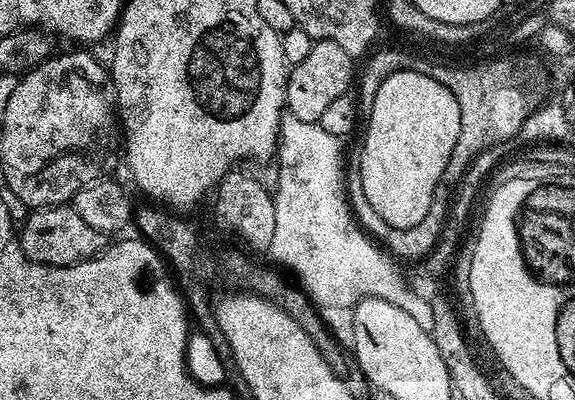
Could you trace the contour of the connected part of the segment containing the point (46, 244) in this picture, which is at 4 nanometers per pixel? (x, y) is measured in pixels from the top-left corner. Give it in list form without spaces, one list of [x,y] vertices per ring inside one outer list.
[[[60,206],[36,208],[28,211],[17,232],[19,249],[35,264],[47,264],[51,268],[68,268],[71,264],[80,264],[98,256],[108,247],[109,240],[104,233],[93,230],[77,214],[74,207]]]

